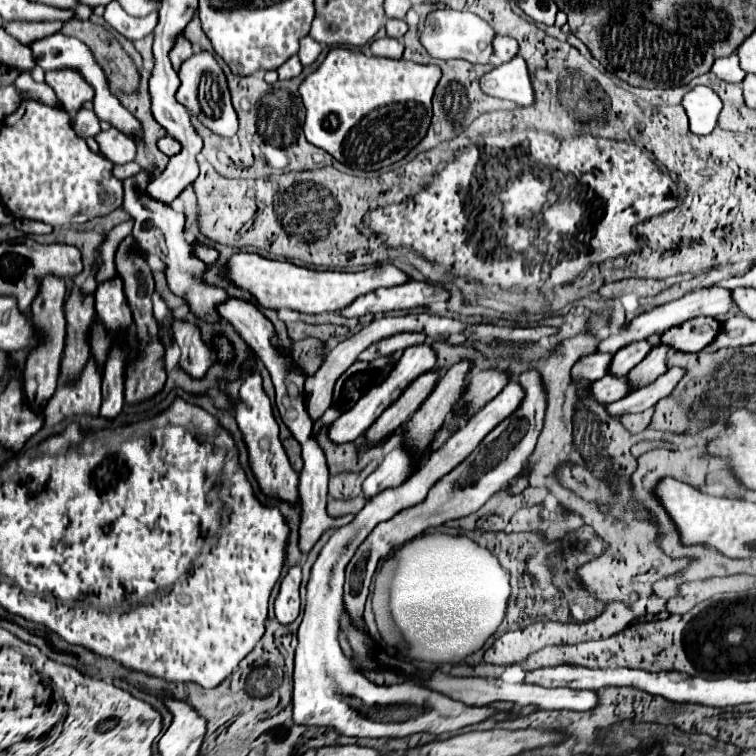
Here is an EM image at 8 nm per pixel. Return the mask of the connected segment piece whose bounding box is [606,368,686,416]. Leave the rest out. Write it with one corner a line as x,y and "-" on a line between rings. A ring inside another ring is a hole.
670,368
666,370
662,376
658,376
658,380
650,382
648,386
638,388
636,392
628,394
626,398
608,404
608,412
612,416
622,416
628,412
644,412
646,408
654,406
658,400
666,398
678,384
678,380
682,380
682,376
686,374
684,368

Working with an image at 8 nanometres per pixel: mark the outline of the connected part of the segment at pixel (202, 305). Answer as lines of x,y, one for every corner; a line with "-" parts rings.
142,170
138,176
134,178
126,178
124,180
124,210
130,212
130,216
134,218
134,248
142,248
142,252
146,252
148,256
158,256
164,262
164,274
170,286
170,292
176,296
182,296
188,304
190,310
208,320
208,322
216,322
220,320
216,306
226,300
226,292
220,286
210,286
202,280
204,272
206,272
206,264
198,258
194,258
192,254
192,246
184,240
184,214
174,212
170,206
152,200
148,196
144,196
142,192
146,190
148,184
148,172

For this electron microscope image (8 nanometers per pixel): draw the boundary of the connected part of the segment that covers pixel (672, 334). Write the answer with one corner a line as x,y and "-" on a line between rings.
698,316
694,320
688,320
682,326
674,326
666,330
660,338
662,344
670,344
674,350
682,352
700,352
722,332
722,322
708,316

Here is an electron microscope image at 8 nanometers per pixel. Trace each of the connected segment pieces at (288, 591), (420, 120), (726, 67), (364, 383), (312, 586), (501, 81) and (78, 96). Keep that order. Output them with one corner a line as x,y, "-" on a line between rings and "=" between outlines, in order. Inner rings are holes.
298,564
298,566
292,566
288,570
288,574
284,576
284,580
280,584
280,592
278,592
278,598
274,602
276,620
280,624
294,622
298,612
300,612
300,596
298,596
300,578
302,578
302,566
=
334,48
316,72
300,86
300,96
306,106
304,134
310,144
326,150
338,162
354,170
380,170
402,160
428,132
432,120
432,96
442,70
434,64
420,66
408,60
376,58
358,50
=
732,54
732,56
726,56
726,58
718,58
712,66
712,72
724,80
724,82
742,82
746,72
740,68
738,64
738,56
=
386,356
378,358
370,364
356,362
348,368
348,372
336,382
332,404
340,408
340,412
346,412
346,408
352,408
358,402
358,396
366,392
366,388
380,384
396,366
396,360
=
510,380
510,384
486,404
480,412
476,412
464,428
458,428
438,450
430,454
426,464
416,470
404,484
398,488
390,488
374,496
350,524
334,530
332,538
320,550
318,560
312,566
310,582
306,586
306,608
304,618
298,628
298,646
294,656
294,722
306,726
330,726
344,736
368,736
368,738
404,738
416,732
430,732
442,734
460,730
468,724
486,720
496,716
496,720
508,718
502,712
494,712
488,706
466,706
456,702
436,690
418,686
418,684
396,684
396,686
376,686
372,684
362,672
354,668
350,658
342,652
338,642
340,632
340,616
344,612
342,604
342,584
344,584
344,570
362,544
368,532
374,530
390,516
396,516
400,508
410,508
426,498
426,492
448,472
452,472
460,460
470,456
470,452
492,432
502,420
516,412
518,404
522,404
522,386
518,380
=
516,56
514,60
484,74
480,86
490,96
506,98
522,106
530,106
536,102
528,66
526,66
526,60
522,60
522,56
=
62,70
62,72
46,72
46,84
56,92
56,96
62,100
66,112
76,112
82,108
86,100
94,98
94,88
78,76
78,72

